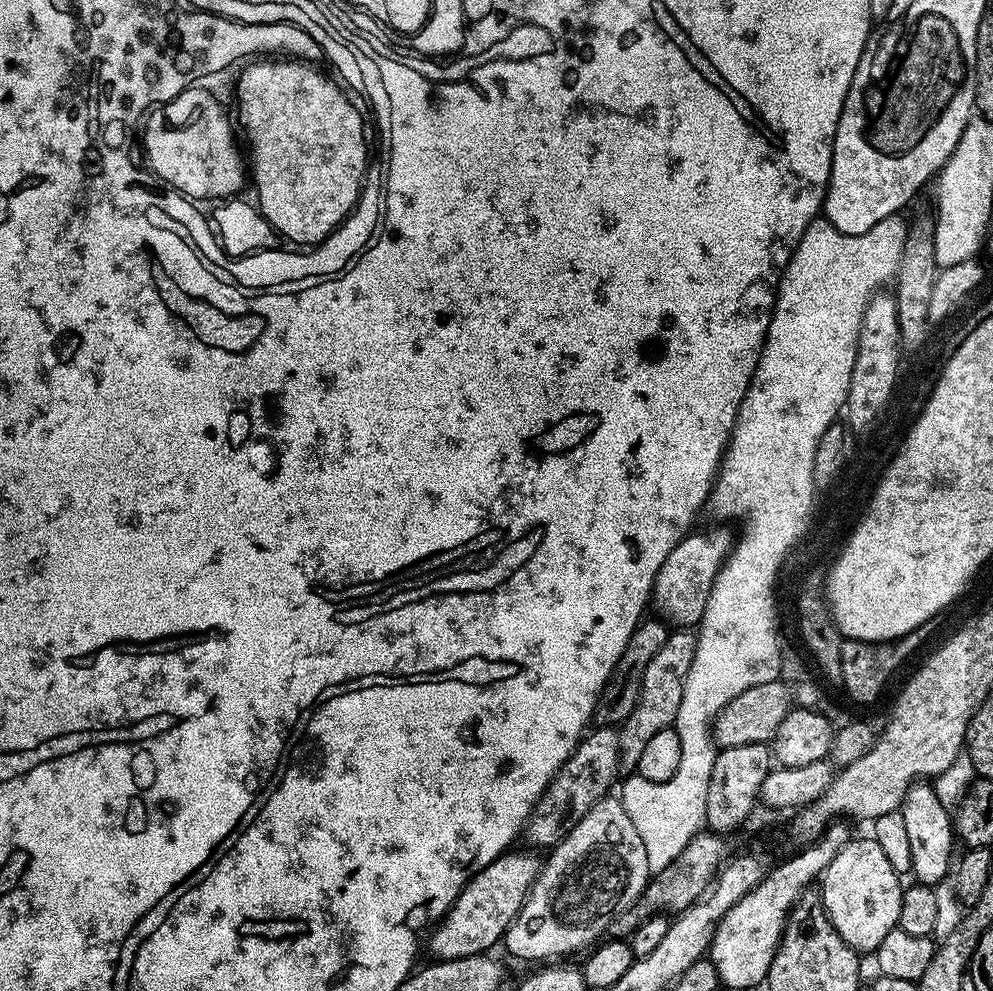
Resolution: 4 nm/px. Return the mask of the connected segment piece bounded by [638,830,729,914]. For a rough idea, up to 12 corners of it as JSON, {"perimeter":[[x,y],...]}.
{"perimeter":[[698,833],[655,873],[638,901],[648,914],[697,903],[729,855],[723,835]]}

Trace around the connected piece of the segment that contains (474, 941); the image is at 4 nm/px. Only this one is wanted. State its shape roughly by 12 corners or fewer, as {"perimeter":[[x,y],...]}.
{"perimeter":[[505,852],[473,874],[426,948],[436,960],[503,941],[540,873]]}

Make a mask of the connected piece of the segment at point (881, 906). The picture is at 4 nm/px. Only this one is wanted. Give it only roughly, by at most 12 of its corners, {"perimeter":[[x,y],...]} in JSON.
{"perimeter":[[871,838],[819,877],[826,914],[857,954],[899,925],[900,880]]}

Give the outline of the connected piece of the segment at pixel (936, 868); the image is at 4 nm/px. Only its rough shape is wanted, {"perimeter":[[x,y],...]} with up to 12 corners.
{"perimeter":[[931,783],[898,810],[915,883],[945,883],[954,820]]}

